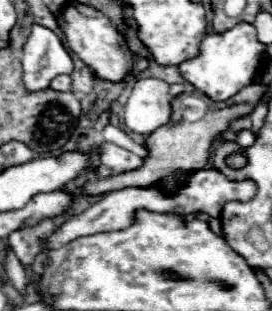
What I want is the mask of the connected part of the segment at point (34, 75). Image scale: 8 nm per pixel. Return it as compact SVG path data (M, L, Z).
M33 24L27 42L23 44L23 82L27 90L45 90L59 74L71 74L73 62L57 34L45 26Z

